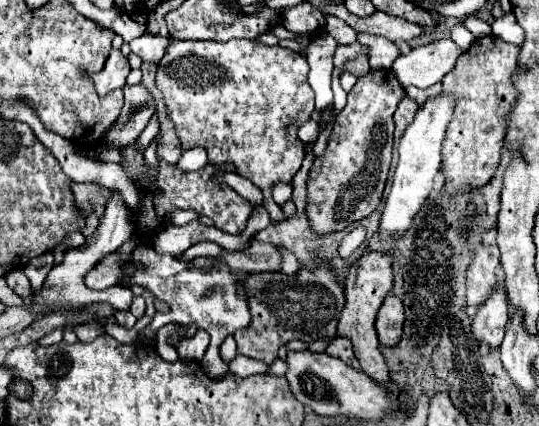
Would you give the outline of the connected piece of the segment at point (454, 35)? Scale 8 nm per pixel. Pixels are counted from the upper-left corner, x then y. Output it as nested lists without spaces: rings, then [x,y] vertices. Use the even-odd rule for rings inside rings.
[[[461,24],[453,27],[451,30],[451,39],[465,51],[476,40],[474,35]]]

